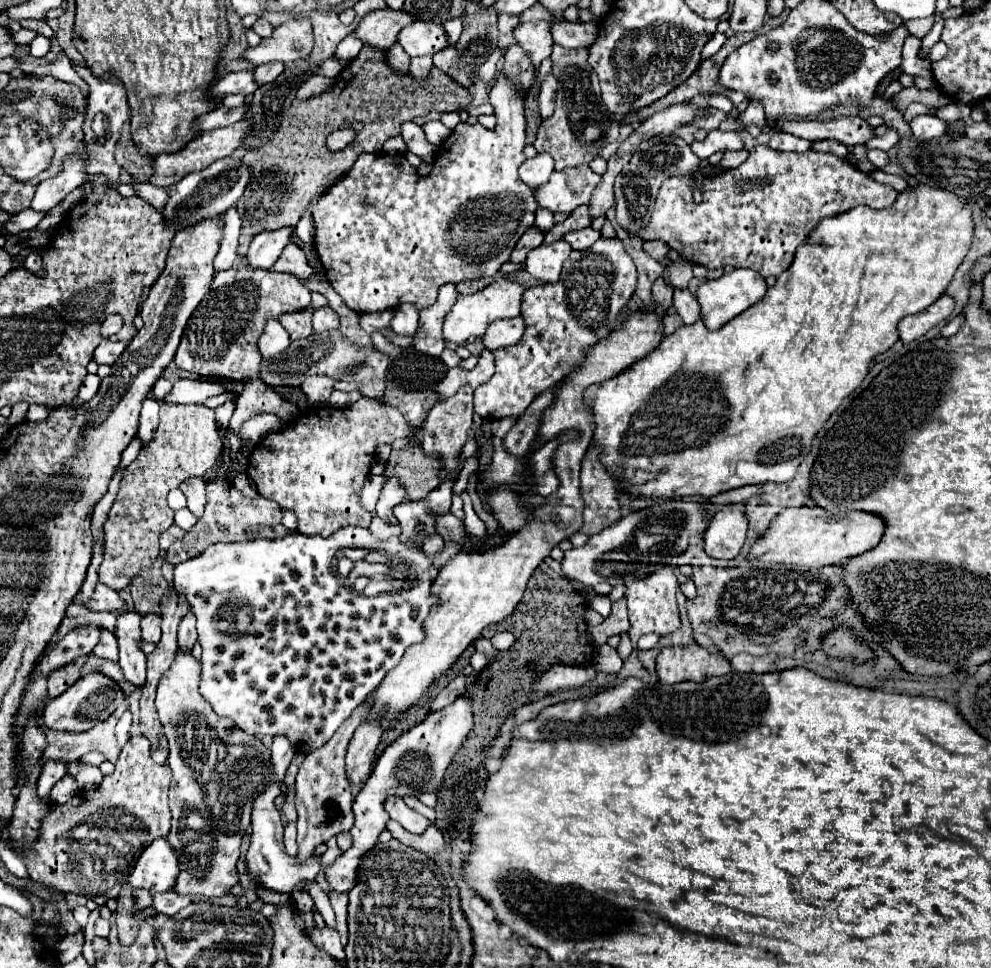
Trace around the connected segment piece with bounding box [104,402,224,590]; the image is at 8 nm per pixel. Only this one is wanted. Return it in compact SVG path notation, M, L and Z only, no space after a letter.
M162 404L160 410L160 426L154 432L154 438L142 448L138 458L126 468L124 478L120 482L120 492L110 508L108 520L104 524L106 536L116 536L114 544L114 558L110 564L110 586L114 590L126 588L132 578L138 576L142 568L150 568L158 558L158 536L168 530L174 522L174 512L168 508L166 498L172 488L178 488L186 478L192 476L204 476L208 470L220 464L224 452L224 440L218 434L214 410L208 406L196 406L196 404Z

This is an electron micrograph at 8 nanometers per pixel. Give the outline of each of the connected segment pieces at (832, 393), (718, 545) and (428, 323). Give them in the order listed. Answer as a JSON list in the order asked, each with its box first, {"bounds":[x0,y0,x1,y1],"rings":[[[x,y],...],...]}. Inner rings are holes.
[{"bounds":[584,186,972,500],"rings":[[[916,186],[908,188],[906,192],[898,194],[896,202],[884,210],[874,210],[868,206],[860,206],[854,210],[848,210],[844,214],[826,218],[826,222],[820,222],[818,228],[812,232],[810,242],[800,246],[796,250],[796,258],[792,266],[776,280],[772,288],[766,292],[766,300],[756,302],[730,322],[726,322],[718,330],[708,330],[704,320],[700,318],[692,326],[680,326],[674,334],[664,336],[662,342],[648,352],[644,358],[636,360],[630,368],[622,370],[620,374],[592,384],[584,390],[584,402],[594,412],[594,436],[592,444],[602,446],[600,462],[606,466],[606,472],[614,478],[618,484],[620,494],[628,494],[632,498],[642,500],[670,500],[670,498],[688,498],[688,496],[704,496],[712,498],[720,492],[734,490],[746,484],[766,484],[766,482],[788,482],[794,478],[800,462],[806,458],[806,452],[812,448],[814,436],[824,428],[828,418],[838,410],[844,398],[848,398],[868,376],[870,366],[874,358],[898,342],[898,322],[904,316],[918,314],[920,310],[928,308],[936,302],[938,296],[944,294],[948,282],[952,280],[956,268],[960,266],[962,258],[966,256],[970,242],[972,242],[972,210],[966,204],[966,200],[946,192],[936,190],[930,186]],[[636,470],[644,470],[654,474],[654,480],[648,480],[640,486],[632,486],[626,480],[634,478]]]},{"bounds":[704,506,748,560],"rings":[[[724,506],[714,514],[704,534],[706,554],[718,560],[734,560],[744,546],[746,528],[748,522],[744,512],[734,506]]]},{"bounds":[414,282,458,356],"rings":[[[450,282],[442,286],[438,300],[430,308],[424,308],[420,312],[422,328],[416,332],[416,338],[414,338],[414,348],[418,352],[430,354],[430,356],[442,354],[442,350],[446,348],[442,340],[442,318],[450,310],[450,306],[454,306],[456,300],[458,300],[458,290],[456,290],[456,284]]]}]

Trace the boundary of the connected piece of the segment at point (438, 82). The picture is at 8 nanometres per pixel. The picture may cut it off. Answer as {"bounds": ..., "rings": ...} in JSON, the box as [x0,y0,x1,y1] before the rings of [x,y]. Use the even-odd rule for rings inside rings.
{"bounds":[238,46,472,256],"rings":[[[364,46],[360,50],[360,54],[346,66],[346,70],[342,70],[334,78],[334,84],[326,92],[312,96],[308,100],[294,100],[290,110],[284,114],[282,126],[276,132],[276,136],[262,148],[254,148],[244,154],[242,162],[252,172],[250,172],[250,182],[248,182],[242,198],[238,200],[238,214],[242,218],[238,254],[246,256],[246,246],[250,244],[250,238],[262,230],[278,230],[278,228],[286,228],[286,226],[296,228],[298,220],[302,218],[302,212],[312,204],[314,198],[320,198],[324,194],[324,190],[328,190],[346,170],[350,170],[350,166],[356,162],[356,158],[362,152],[380,152],[386,140],[400,136],[404,122],[410,122],[416,116],[424,116],[432,110],[436,110],[440,114],[460,112],[470,104],[470,100],[472,100],[472,96],[468,94],[468,90],[462,88],[460,84],[456,84],[444,70],[432,68],[428,84],[420,86],[408,74],[398,74],[398,72],[390,70],[384,62],[384,50],[370,50],[370,46]],[[344,126],[354,128],[354,132],[356,132],[354,140],[344,150],[336,150],[336,152],[326,150],[328,148],[326,138]]]}

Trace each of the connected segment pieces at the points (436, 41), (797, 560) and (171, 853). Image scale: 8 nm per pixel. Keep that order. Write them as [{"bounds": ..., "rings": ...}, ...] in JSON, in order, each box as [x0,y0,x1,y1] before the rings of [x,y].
[{"bounds":[398,20,448,56],"rings":[[[414,20],[398,32],[398,44],[406,50],[408,56],[424,56],[434,54],[448,44],[448,34],[442,26],[426,24],[422,20]]]},{"bounds":[748,506,886,568],"rings":[[[800,506],[786,508],[750,550],[748,558],[760,562],[782,562],[782,564],[798,564],[806,568],[820,568],[826,564],[840,564],[848,558],[864,554],[878,546],[882,534],[886,530],[886,522],[882,516],[872,512],[848,510],[832,514],[820,506]]]},{"bounds":[130,836,178,894],"rings":[[[160,836],[150,846],[146,846],[142,856],[138,858],[130,874],[130,884],[134,888],[148,888],[152,894],[166,892],[174,888],[178,874],[178,852],[170,846],[166,836]]]}]

